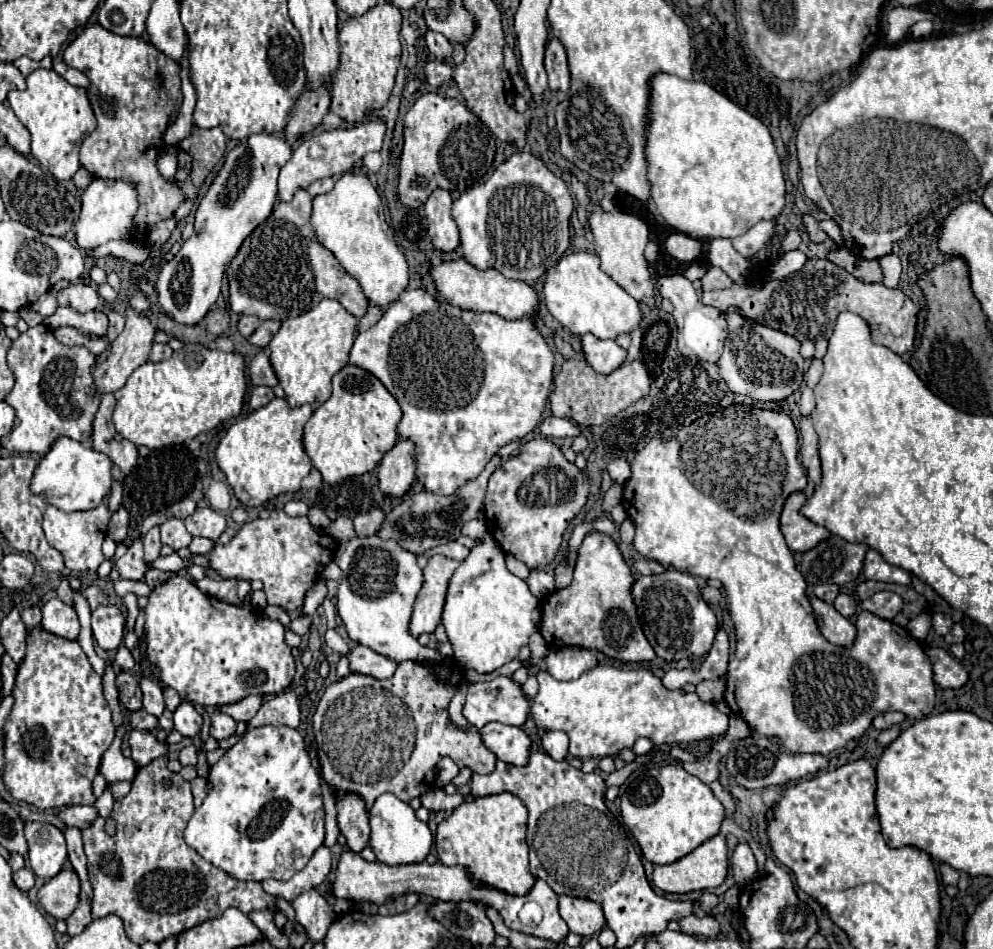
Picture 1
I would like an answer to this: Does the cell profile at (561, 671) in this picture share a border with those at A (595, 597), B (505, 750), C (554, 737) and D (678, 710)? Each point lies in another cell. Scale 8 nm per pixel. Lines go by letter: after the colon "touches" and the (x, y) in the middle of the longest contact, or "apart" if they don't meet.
A: touches (573, 646)
B: apart
C: apart
D: touches (568, 680)

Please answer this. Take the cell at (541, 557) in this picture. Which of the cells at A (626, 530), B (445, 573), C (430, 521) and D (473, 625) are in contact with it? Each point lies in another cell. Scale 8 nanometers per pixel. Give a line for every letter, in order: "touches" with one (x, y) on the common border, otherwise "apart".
A: apart
B: apart
C: touches (485, 490)
D: touches (496, 542)

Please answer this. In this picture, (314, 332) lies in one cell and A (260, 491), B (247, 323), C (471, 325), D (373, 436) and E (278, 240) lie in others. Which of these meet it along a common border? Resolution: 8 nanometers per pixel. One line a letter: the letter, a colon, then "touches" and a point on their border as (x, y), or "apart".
A: touches (298, 406)
B: apart
C: touches (351, 346)
D: touches (330, 385)
E: touches (317, 305)

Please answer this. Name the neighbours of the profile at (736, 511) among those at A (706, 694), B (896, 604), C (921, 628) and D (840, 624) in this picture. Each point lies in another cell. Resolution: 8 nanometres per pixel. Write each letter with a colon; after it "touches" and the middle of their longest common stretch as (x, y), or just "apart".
A: touches (724, 688)
B: touches (875, 614)
C: touches (913, 636)
D: touches (823, 635)

